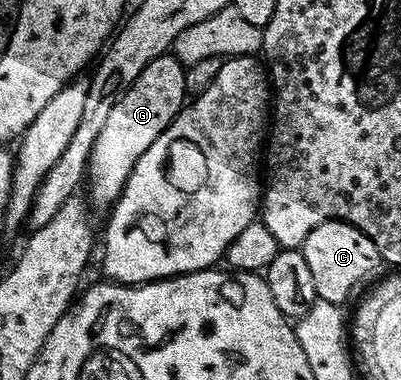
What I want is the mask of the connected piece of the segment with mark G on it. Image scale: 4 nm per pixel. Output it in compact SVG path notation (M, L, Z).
M174 55L154 59L144 68L142 75L134 79L122 99L114 103L114 111L106 115L106 124L102 126L98 139L94 139L86 174L86 197L95 208L97 205L103 211L111 210L126 187L126 179L132 174L134 163L138 163L146 147L166 131L168 124L184 108L184 73L185 66Z

